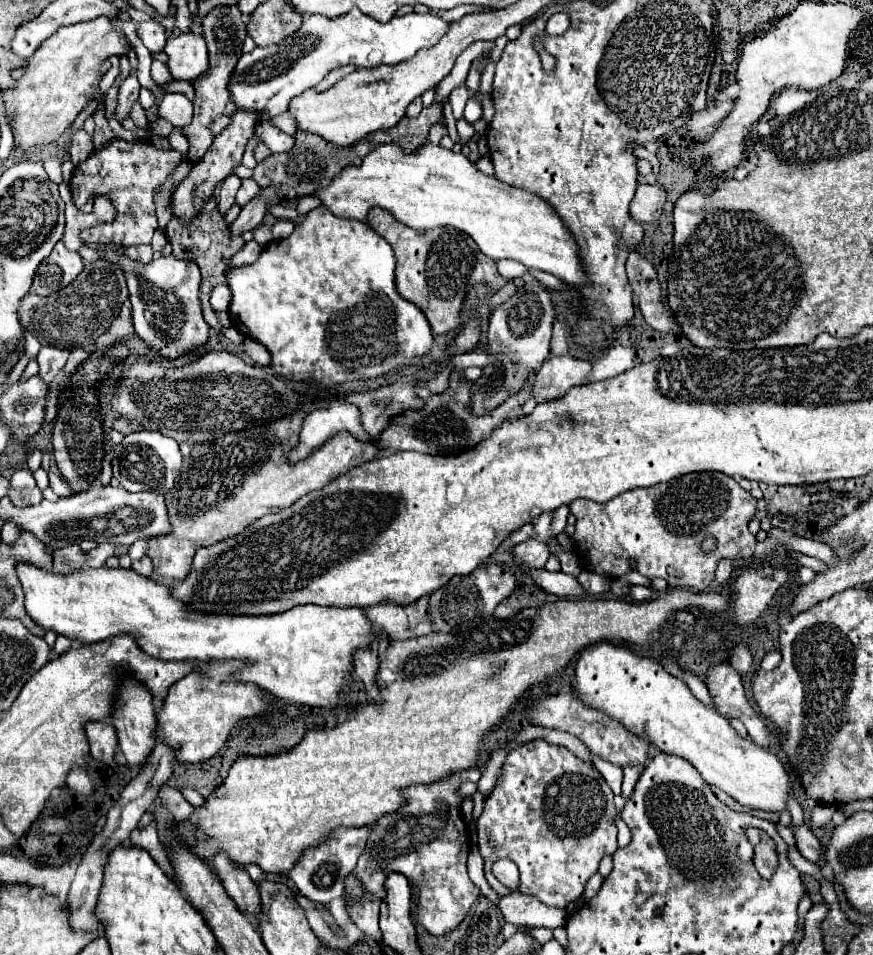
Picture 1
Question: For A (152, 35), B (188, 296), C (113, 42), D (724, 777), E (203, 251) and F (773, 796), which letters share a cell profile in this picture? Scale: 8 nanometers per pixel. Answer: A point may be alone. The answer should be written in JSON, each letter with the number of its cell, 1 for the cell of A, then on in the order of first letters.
{"A":1,"B":2,"C":3,"D":4,"E":5,"F":4}

